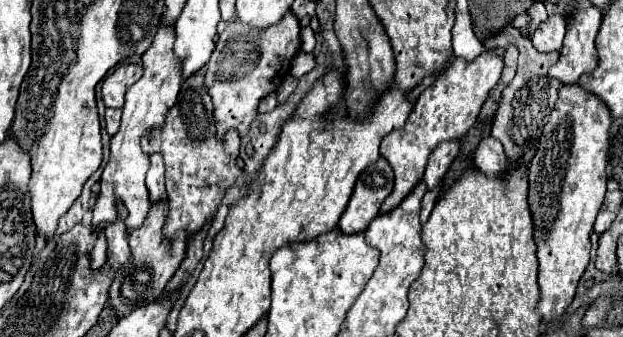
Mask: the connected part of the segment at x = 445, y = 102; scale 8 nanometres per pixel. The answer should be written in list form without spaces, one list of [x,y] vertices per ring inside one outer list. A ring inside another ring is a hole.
[[[482,52],[472,62],[466,62],[464,58],[454,58],[454,62],[436,78],[436,82],[420,94],[408,122],[382,140],[380,154],[394,168],[396,182],[392,194],[384,200],[380,212],[396,208],[418,184],[418,180],[424,176],[426,160],[432,148],[436,148],[444,140],[460,140],[472,128],[484,100],[488,98],[488,92],[498,84],[502,68],[504,60],[496,52]]]

